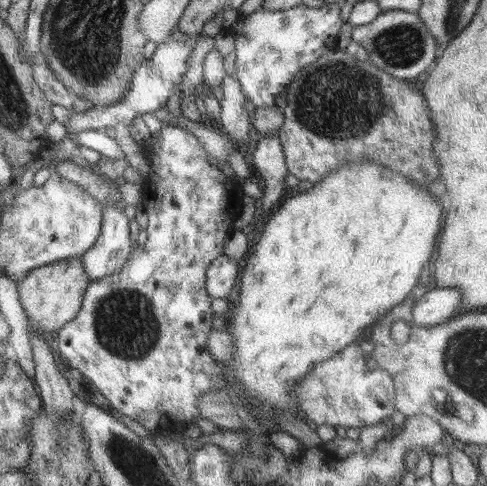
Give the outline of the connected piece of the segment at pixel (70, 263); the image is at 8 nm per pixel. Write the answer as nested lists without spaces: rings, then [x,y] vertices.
[[[68,258],[32,269],[17,284],[20,304],[28,314],[32,328],[55,334],[64,324],[74,320],[80,312],[89,283],[81,258]]]

